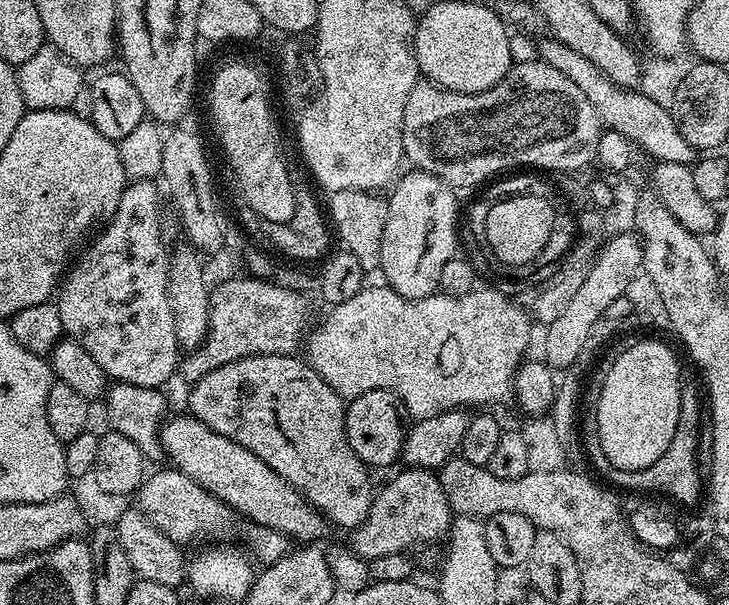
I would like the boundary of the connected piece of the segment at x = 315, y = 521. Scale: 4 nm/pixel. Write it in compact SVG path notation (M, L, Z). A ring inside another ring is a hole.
M190 414L169 415L160 425L160 446L165 457L172 459L171 467L194 479L206 491L212 492L241 517L249 516L253 525L285 532L296 542L320 542L326 529L326 517L286 478L274 474L258 454L250 454L246 446L222 438L206 422Z

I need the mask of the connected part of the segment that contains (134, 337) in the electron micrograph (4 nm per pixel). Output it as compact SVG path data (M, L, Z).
M152 180L125 183L118 210L112 219L99 229L95 239L83 249L85 252L79 253L80 261L78 256L67 269L58 288L58 303L65 333L86 346L90 358L98 362L105 377L122 384L163 389L164 383L172 375L177 375L182 349L176 341L174 318L170 314L168 301L170 248L164 245L164 232L160 229L161 189L156 189L154 185Z

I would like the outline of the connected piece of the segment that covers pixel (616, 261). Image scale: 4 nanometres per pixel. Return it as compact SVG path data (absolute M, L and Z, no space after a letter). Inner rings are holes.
M629 232L614 237L612 241L609 239L599 249L590 267L583 273L585 276L579 277L574 298L567 304L566 310L559 314L554 322L547 324L545 332L548 333L544 336L542 356L549 365L564 370L567 369L564 368L567 364L574 363L583 354L584 347L587 346L588 339L596 328L596 323L604 320L606 306L610 306L614 298L623 296L629 291L628 283L635 278L636 272L638 276L644 262L644 248L640 245L640 237Z

